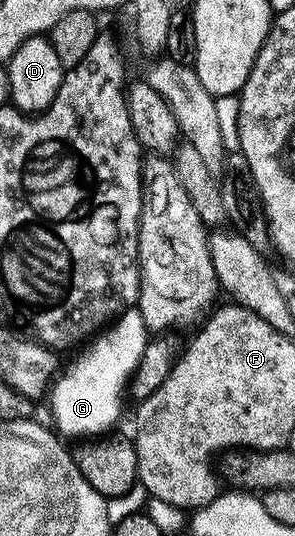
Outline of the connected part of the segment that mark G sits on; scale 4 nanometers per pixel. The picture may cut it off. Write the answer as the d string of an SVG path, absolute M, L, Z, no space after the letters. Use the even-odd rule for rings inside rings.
M130 308L108 323L84 347L86 350L54 377L47 399L49 410L53 413L52 425L58 435L66 439L85 440L112 431L109 429L121 418L121 401L126 401L129 380L141 363L143 348L150 337L151 332L143 324L141 313Z

